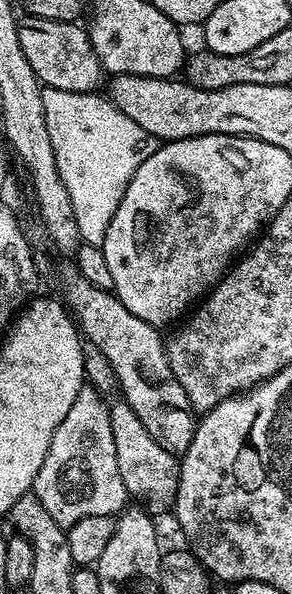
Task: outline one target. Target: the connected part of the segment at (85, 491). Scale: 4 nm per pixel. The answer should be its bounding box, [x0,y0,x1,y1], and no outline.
[32,386,128,529]

